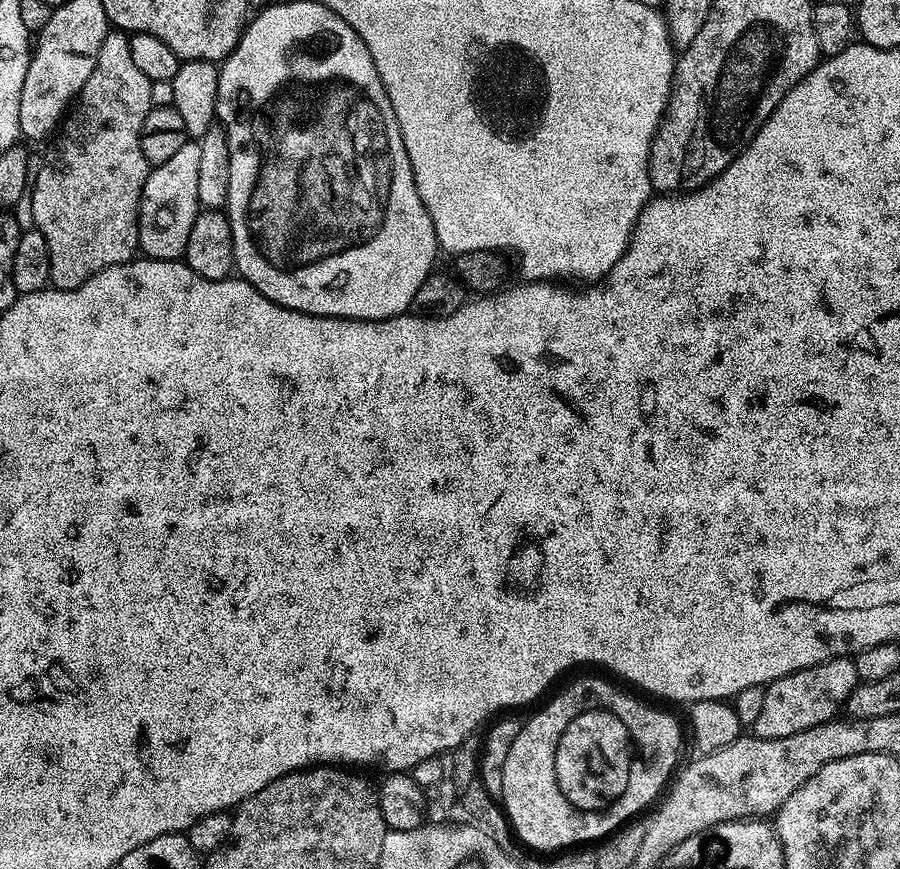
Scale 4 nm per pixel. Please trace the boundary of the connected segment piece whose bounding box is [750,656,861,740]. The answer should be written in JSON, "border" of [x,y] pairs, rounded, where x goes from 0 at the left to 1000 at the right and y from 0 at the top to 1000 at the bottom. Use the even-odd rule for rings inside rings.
{"border":[[[941,755],[873,776],[850,791],[851,803],[847,807],[847,818],[842,822],[842,831],[833,834],[834,841],[849,852],[878,849],[878,845],[887,845],[891,840],[917,833],[919,829],[928,829],[939,818],[944,799],[954,786],[950,758]]]}

